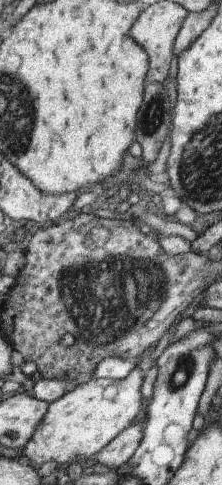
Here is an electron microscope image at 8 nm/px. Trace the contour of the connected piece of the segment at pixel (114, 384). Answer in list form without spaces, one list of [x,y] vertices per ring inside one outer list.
[[[137,367],[126,379],[94,378],[72,388],[64,398],[52,403],[52,407],[38,433],[26,446],[24,454],[36,464],[56,460],[69,466],[72,462],[100,455],[124,430],[131,428],[143,410],[141,388],[144,374]]]

